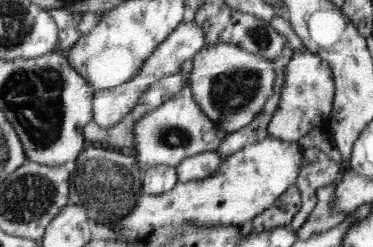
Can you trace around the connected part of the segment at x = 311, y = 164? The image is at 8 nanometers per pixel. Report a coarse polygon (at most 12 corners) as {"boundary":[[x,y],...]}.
{"boundary":[[318,148],[304,152],[296,183],[301,211],[289,225],[301,230],[325,186],[341,179],[342,168]]}

